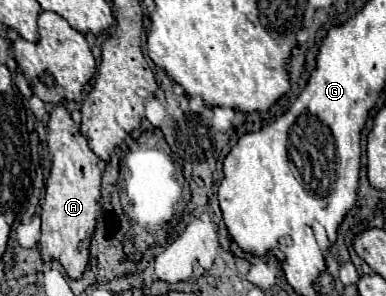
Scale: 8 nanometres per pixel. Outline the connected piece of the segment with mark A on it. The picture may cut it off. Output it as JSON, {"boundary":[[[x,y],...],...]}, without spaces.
{"boundary":[[[56,106],[48,122],[48,150],[52,154],[52,170],[46,180],[42,202],[42,238],[38,242],[44,262],[56,260],[72,280],[78,280],[88,264],[90,240],[100,210],[100,158],[90,150],[88,140],[80,134],[80,126],[72,122],[64,106]]]}

